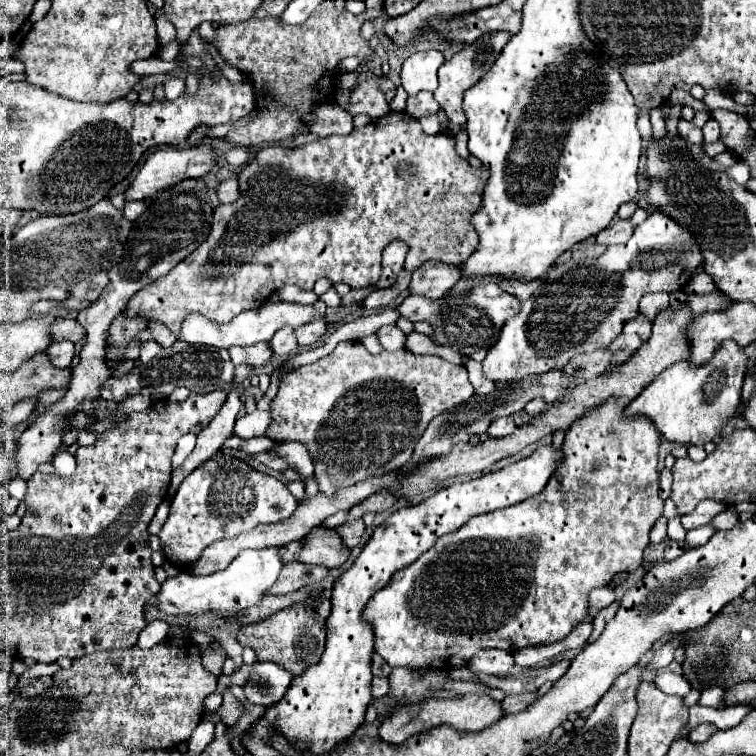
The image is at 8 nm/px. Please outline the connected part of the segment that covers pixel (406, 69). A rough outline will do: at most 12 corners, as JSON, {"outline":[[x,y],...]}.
{"outline":[[443,53],[409,55],[401,85],[409,95],[437,89]]}

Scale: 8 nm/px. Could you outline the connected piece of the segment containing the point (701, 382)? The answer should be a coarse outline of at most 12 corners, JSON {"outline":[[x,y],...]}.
{"outline":[[743,349],[665,369],[625,415],[709,443],[739,411]]}

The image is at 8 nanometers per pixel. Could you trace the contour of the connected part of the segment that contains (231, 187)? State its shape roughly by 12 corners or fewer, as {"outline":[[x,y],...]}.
{"outline":[[225,179],[217,187],[221,203],[237,201],[239,187],[235,179]]}

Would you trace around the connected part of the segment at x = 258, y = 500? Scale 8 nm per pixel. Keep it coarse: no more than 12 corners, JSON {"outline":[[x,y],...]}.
{"outline":[[219,455],[187,475],[159,531],[177,567],[289,519],[283,481]]}

